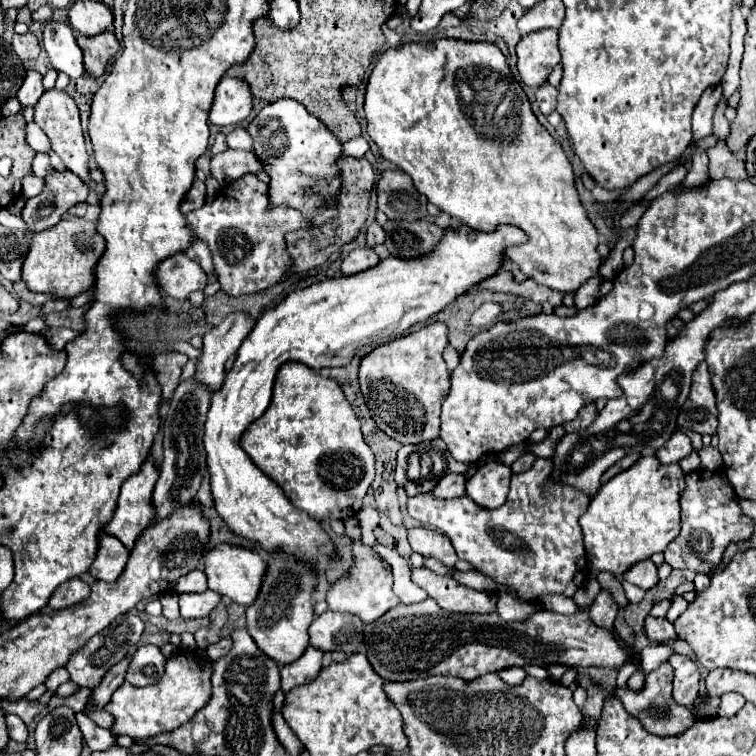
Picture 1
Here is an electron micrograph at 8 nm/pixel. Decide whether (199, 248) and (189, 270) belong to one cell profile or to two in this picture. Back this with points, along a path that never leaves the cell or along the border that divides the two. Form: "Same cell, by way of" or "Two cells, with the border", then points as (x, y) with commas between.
Two cells, with the border (185, 253), (192, 260), (195, 260), (202, 267), (202, 270), (204, 270), (204, 272), (211, 279)

